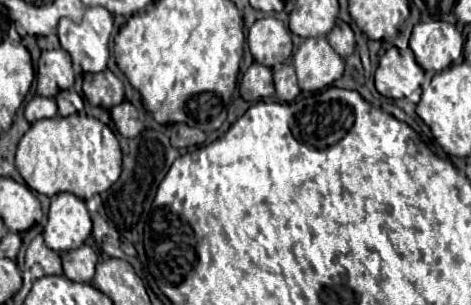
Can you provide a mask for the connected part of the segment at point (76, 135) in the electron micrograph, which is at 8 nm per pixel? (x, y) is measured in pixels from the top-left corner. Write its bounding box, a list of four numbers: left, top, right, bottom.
[16,113,122,199]

